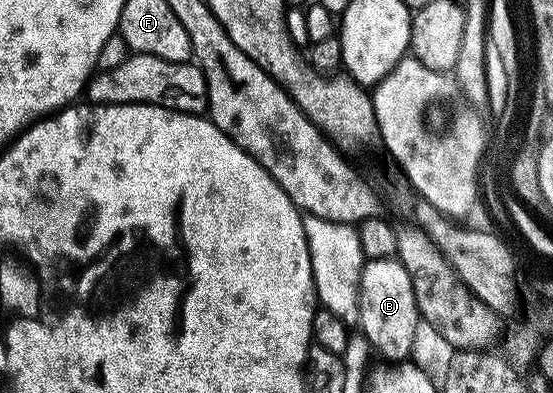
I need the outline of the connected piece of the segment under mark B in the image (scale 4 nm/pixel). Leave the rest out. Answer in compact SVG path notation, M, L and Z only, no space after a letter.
M369 258L363 263L361 280L359 281L359 321L358 329L367 337L368 347L375 350L383 358L388 358L391 364L398 364L412 357L417 336L417 324L421 317L414 298L413 284L410 272L395 258Z

